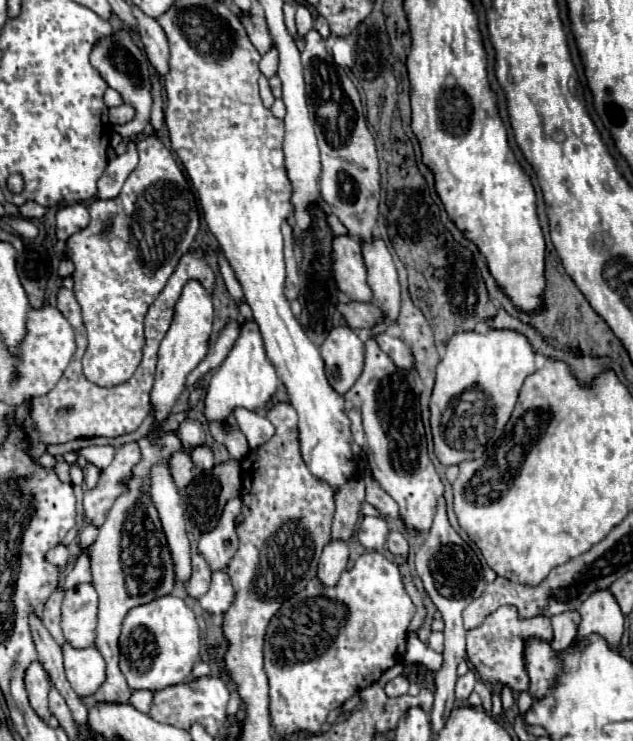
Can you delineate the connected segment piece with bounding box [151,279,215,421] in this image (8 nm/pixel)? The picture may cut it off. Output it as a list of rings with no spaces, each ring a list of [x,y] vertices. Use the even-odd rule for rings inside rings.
[[[189,279],[183,285],[183,291],[175,303],[171,327],[165,333],[161,347],[159,347],[157,377],[155,377],[155,385],[151,391],[151,403],[155,405],[153,415],[157,421],[163,421],[165,417],[169,417],[171,407],[175,405],[177,397],[183,393],[187,373],[193,371],[199,365],[199,361],[207,355],[209,335],[211,335],[211,327],[213,327],[213,315],[215,315],[215,311],[213,311],[213,301],[211,301],[209,291],[197,279]]]

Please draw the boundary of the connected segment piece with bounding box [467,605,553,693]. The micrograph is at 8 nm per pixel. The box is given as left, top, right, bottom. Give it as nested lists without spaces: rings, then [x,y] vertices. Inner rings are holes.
[[[503,605],[497,611],[493,611],[477,629],[467,633],[467,657],[471,665],[477,669],[483,681],[489,681],[491,685],[509,685],[513,691],[527,691],[529,677],[525,671],[525,641],[529,637],[553,639],[551,623],[545,615],[537,615],[535,619],[519,619],[519,613],[511,605]]]

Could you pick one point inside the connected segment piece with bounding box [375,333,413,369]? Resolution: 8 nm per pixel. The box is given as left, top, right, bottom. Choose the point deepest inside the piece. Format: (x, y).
(395, 348)

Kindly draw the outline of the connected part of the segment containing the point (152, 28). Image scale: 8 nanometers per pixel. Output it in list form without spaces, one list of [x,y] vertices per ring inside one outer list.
[[[133,9],[133,15],[137,19],[137,29],[145,45],[147,59],[151,61],[159,75],[165,75],[169,71],[169,43],[163,27],[153,17],[141,15],[139,9]]]

